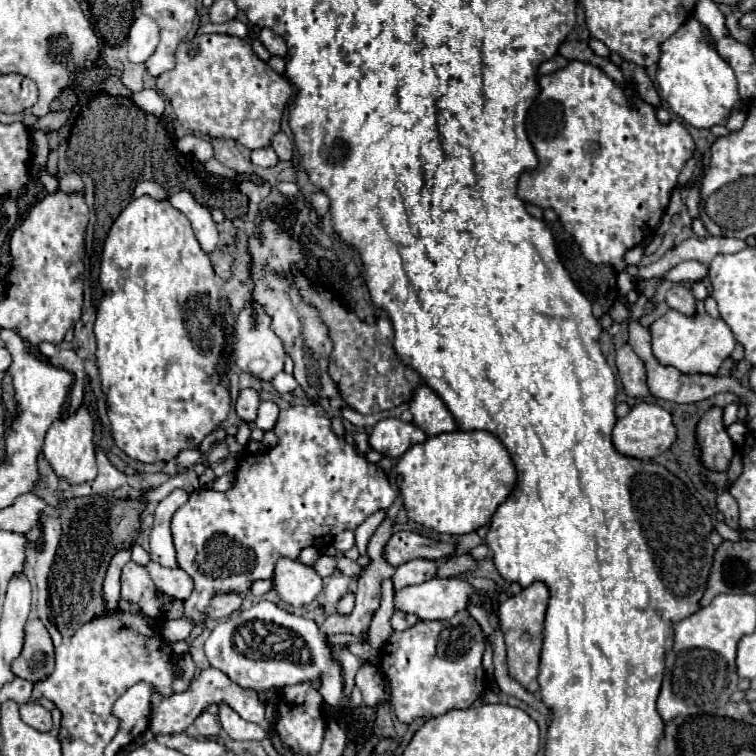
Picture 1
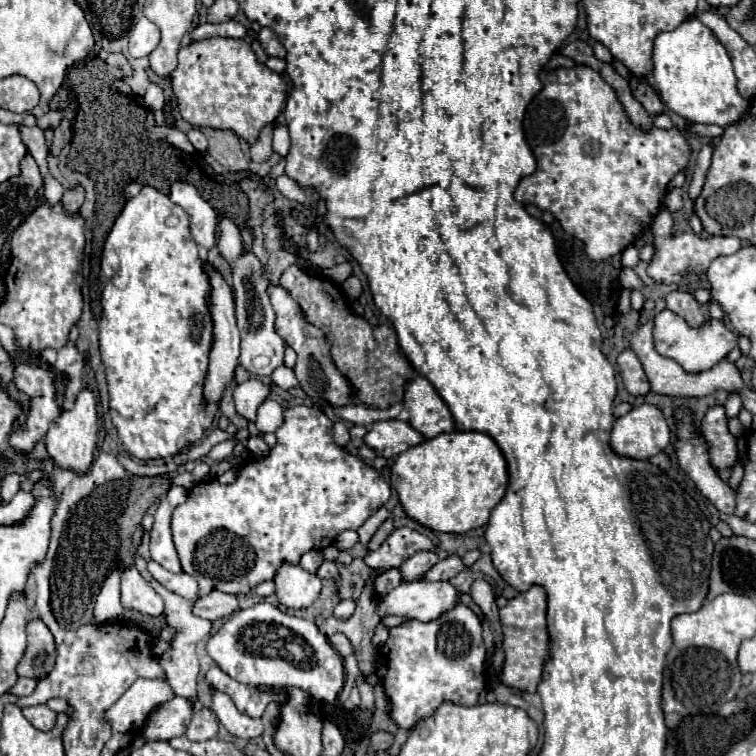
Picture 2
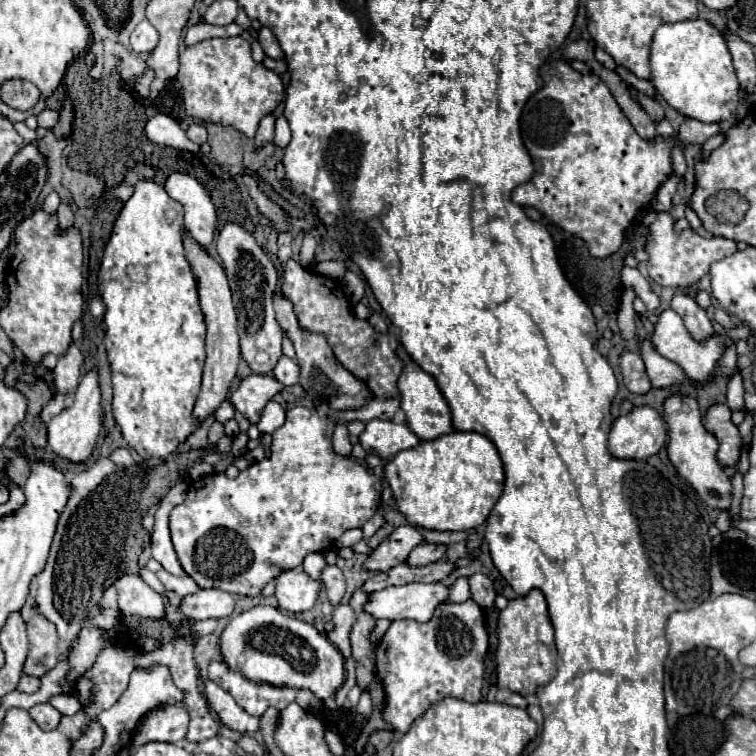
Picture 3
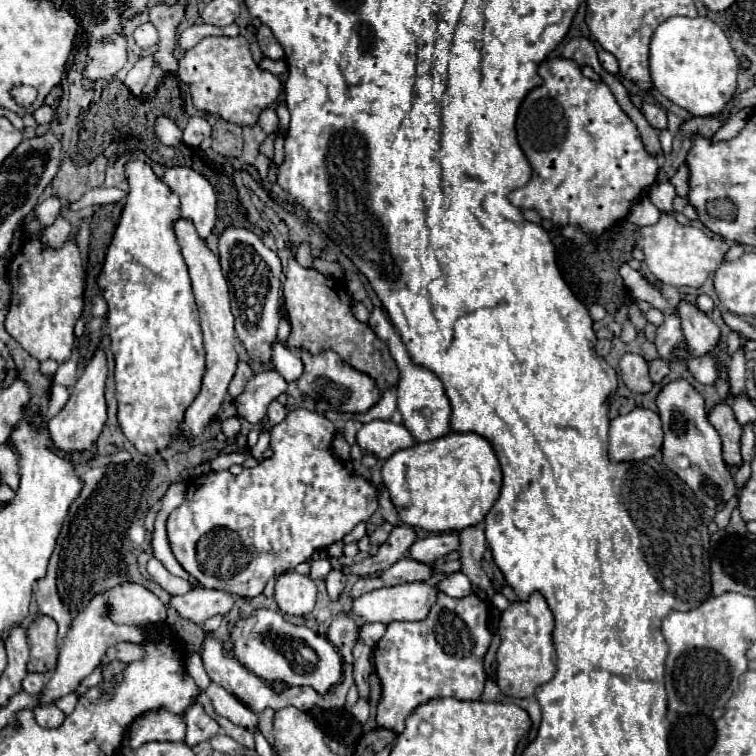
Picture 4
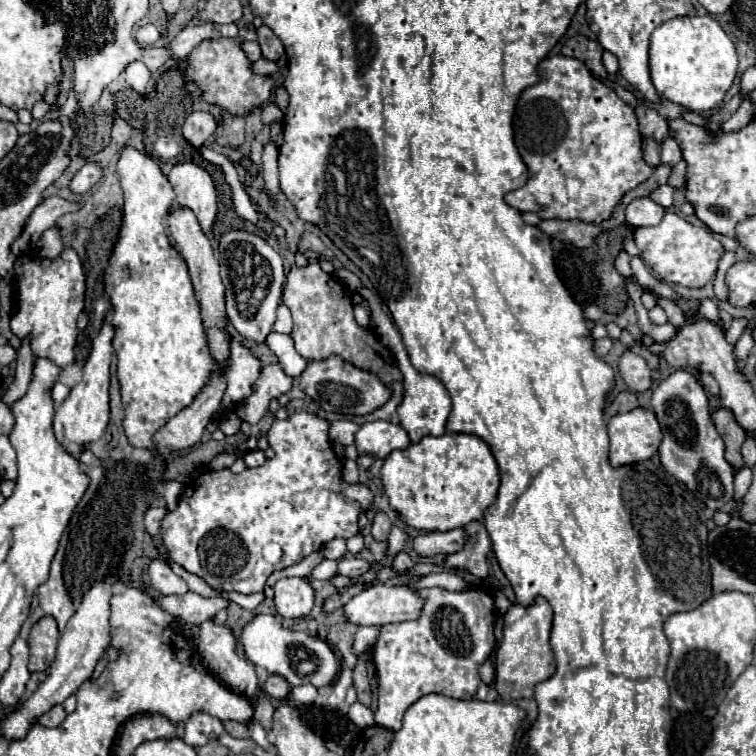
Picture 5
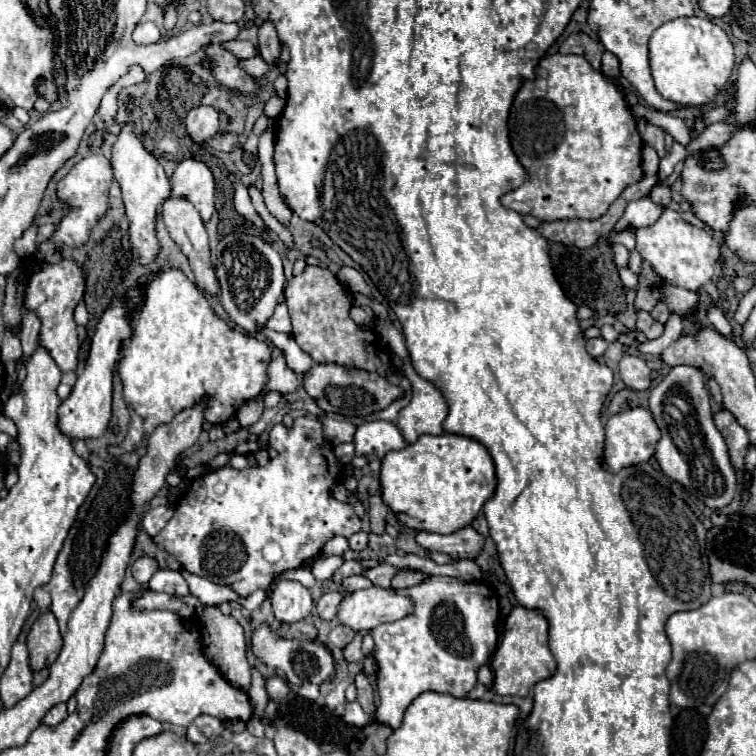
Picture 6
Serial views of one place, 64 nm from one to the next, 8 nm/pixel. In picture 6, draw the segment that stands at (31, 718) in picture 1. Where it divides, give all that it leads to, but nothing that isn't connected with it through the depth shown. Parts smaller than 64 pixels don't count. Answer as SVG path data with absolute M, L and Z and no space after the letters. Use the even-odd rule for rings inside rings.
M56 704L56 706L42 718L42 722L44 722L46 726L56 726L56 724L60 724L66 716L68 716L66 704Z

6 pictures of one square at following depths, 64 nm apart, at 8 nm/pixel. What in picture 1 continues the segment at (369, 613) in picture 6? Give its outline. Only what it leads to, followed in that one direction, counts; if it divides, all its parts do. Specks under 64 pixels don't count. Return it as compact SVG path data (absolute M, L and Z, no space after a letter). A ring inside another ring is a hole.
M432 578L424 584L416 584L416 586L408 586L400 592L394 594L394 608L402 610L402 612L410 612L416 614L420 620L448 620L452 618L456 612L468 610L468 604L472 600L474 594L474 586L462 578Z

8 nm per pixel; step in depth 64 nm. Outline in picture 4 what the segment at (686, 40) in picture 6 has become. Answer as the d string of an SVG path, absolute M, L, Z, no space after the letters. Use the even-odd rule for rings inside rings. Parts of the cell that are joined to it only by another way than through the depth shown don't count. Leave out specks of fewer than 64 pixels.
M670 18L662 22L650 42L650 74L654 88L692 116L718 116L736 94L736 54L710 18Z

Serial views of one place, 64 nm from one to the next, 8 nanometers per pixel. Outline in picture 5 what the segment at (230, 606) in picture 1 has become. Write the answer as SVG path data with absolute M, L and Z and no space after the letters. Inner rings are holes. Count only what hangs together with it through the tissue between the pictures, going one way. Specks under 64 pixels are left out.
M186 592L184 596L162 596L158 604L174 618L180 618L188 624L202 624L208 618L216 616L220 610L228 608L230 600L222 594L206 598L196 592Z

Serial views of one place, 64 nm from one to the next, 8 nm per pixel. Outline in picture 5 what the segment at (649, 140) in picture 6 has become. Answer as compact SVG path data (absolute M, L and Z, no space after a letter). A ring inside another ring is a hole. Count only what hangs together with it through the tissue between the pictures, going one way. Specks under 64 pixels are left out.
M648 108L646 114L638 114L638 122L642 136L652 136L656 142L662 142L662 138L668 136L668 120L654 108Z

